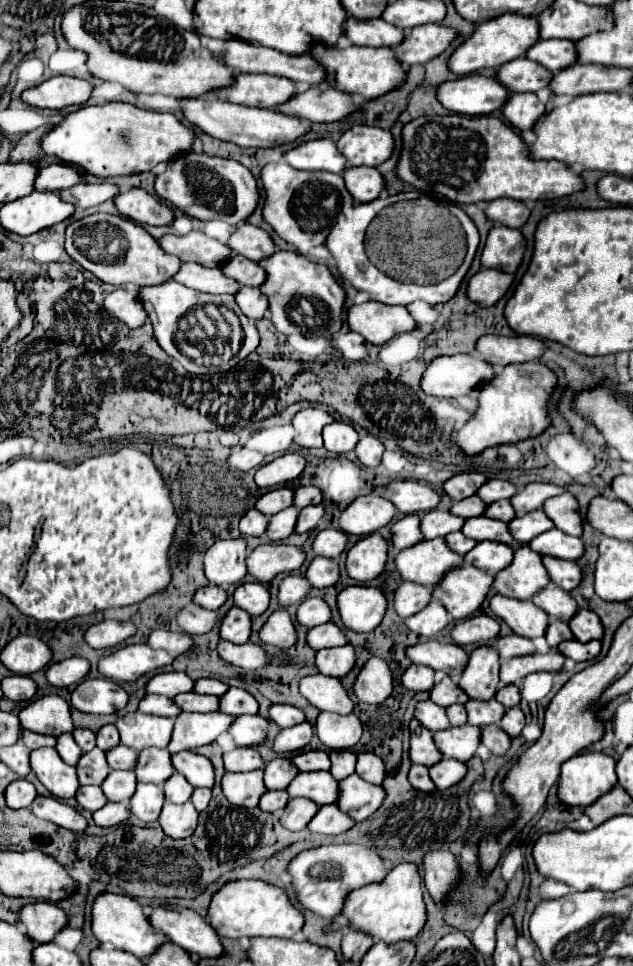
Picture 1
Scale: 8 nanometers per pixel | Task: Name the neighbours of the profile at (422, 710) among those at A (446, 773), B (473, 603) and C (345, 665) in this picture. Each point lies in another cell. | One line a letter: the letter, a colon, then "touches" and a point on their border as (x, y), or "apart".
A: apart
B: apart
C: apart

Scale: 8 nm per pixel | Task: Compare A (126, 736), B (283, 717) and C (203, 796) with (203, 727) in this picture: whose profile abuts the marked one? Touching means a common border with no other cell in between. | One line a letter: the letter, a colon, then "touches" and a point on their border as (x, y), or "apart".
A: touches (172, 733)
B: apart
C: apart

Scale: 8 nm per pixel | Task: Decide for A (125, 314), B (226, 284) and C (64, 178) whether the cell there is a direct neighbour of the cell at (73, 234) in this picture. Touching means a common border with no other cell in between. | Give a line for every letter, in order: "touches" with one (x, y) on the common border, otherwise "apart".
A: touches (128, 284)
B: touches (178, 271)
C: apart

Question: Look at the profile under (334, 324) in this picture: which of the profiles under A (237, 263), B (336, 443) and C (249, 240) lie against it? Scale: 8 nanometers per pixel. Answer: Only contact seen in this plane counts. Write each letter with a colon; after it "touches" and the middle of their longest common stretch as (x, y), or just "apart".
A: touches (265, 272)
B: apart
C: touches (267, 257)

